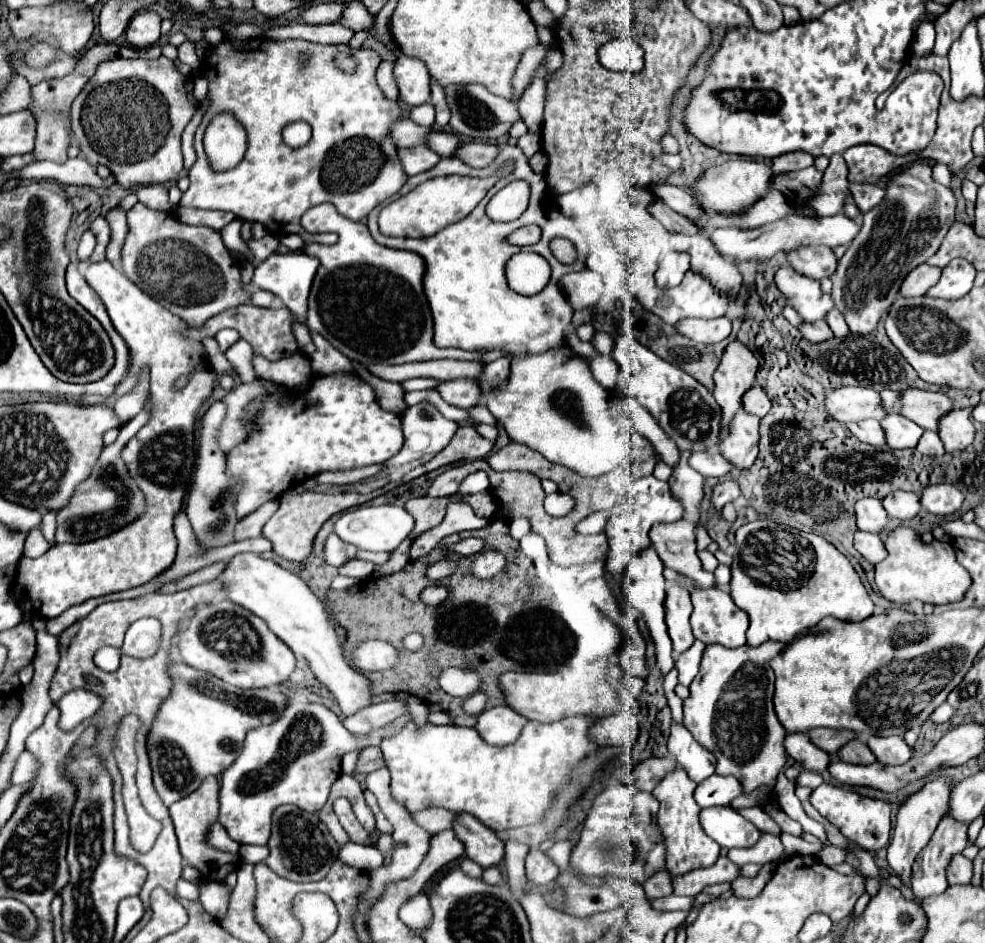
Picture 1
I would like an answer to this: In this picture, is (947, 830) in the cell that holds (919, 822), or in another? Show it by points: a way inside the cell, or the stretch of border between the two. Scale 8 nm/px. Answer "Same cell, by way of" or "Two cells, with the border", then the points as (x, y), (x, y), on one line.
Two cells, with the border (910, 885), (910, 875), (915, 858), (929, 844), (929, 840), (931, 840), (932, 835), (935, 833), (939, 822), (948, 815)

